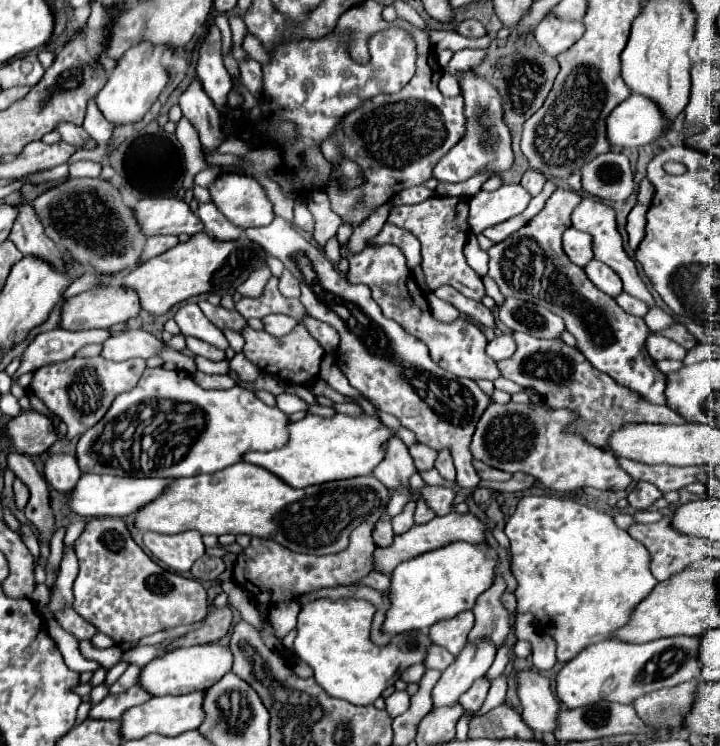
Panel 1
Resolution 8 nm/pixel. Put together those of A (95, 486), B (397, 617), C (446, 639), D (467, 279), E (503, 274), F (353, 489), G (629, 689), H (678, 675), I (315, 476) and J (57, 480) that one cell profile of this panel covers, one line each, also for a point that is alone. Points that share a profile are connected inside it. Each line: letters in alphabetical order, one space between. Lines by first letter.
A
B
C
D
E
F
G H
I
J

